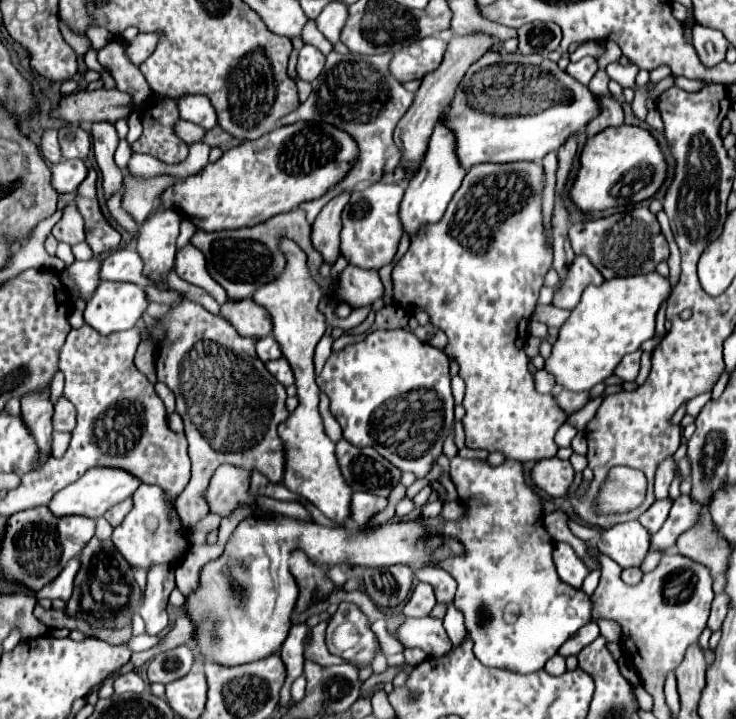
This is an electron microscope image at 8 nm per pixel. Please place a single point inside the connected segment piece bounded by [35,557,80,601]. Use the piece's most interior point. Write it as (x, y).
(61, 588)

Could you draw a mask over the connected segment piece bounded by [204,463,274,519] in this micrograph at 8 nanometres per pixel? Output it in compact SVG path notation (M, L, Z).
M220 465L206 487L204 499L210 507L210 513L218 513L222 519L230 517L232 511L240 505L248 505L256 517L272 517L274 513L260 513L258 497L250 493L250 475L242 467Z

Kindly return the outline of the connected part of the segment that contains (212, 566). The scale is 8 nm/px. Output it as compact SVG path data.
M278 515L274 521L254 517L240 521L222 557L210 561L202 569L200 587L186 599L198 625L198 651L216 663L230 665L250 663L280 651L298 599L298 587L288 569L288 559L294 549L306 551L314 563L346 563L352 567L384 567L404 563L414 569L434 565L436 561L462 551L458 543L446 541L446 545L430 557L418 541L420 537L428 539L428 535L430 531L424 529L420 521L386 523L374 529L358 531L330 529L284 515Z

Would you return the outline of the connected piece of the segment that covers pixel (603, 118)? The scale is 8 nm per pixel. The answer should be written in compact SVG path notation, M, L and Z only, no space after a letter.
M604 97L604 111L600 111L600 115L596 119L592 119L592 123L588 123L586 133L588 133L588 137L594 137L604 129L618 127L622 123L624 123L624 113L622 113L620 101L616 101L614 97Z

